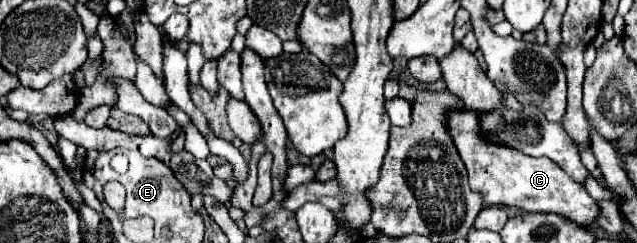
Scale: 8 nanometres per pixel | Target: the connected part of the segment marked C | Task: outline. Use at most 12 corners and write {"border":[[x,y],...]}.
{"border":[[480,114],[446,128],[486,204],[554,212],[578,226],[598,204],[550,158],[480,132]]}

